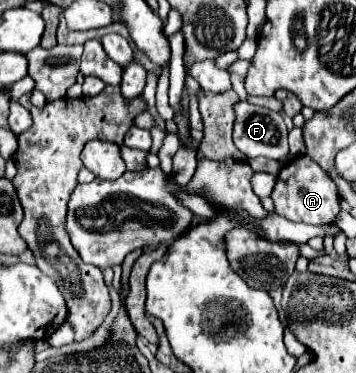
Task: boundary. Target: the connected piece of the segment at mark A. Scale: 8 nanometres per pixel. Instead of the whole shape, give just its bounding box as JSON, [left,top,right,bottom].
[271,155,339,225]

